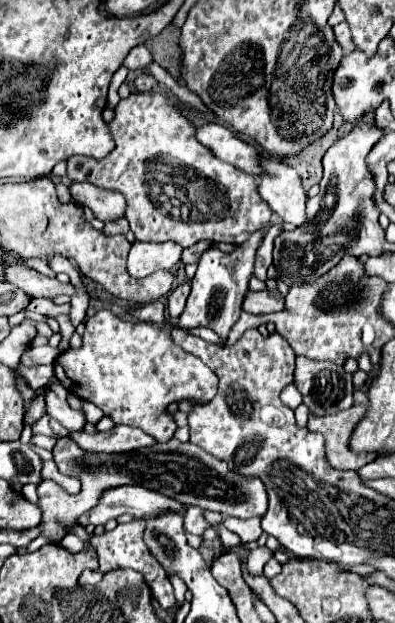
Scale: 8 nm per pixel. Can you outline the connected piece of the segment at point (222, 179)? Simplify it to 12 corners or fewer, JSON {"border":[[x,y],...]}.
{"border":[[161,93],[67,177],[115,189],[139,241],[243,245],[271,227],[253,175]]}

